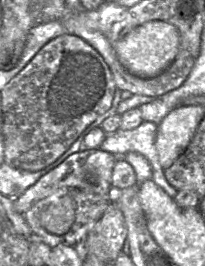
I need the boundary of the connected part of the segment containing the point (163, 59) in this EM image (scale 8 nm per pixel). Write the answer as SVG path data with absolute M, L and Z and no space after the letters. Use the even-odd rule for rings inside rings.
M154 20L135 27L113 48L119 62L130 73L142 78L153 78L164 72L174 61L179 45L178 29L166 21Z

